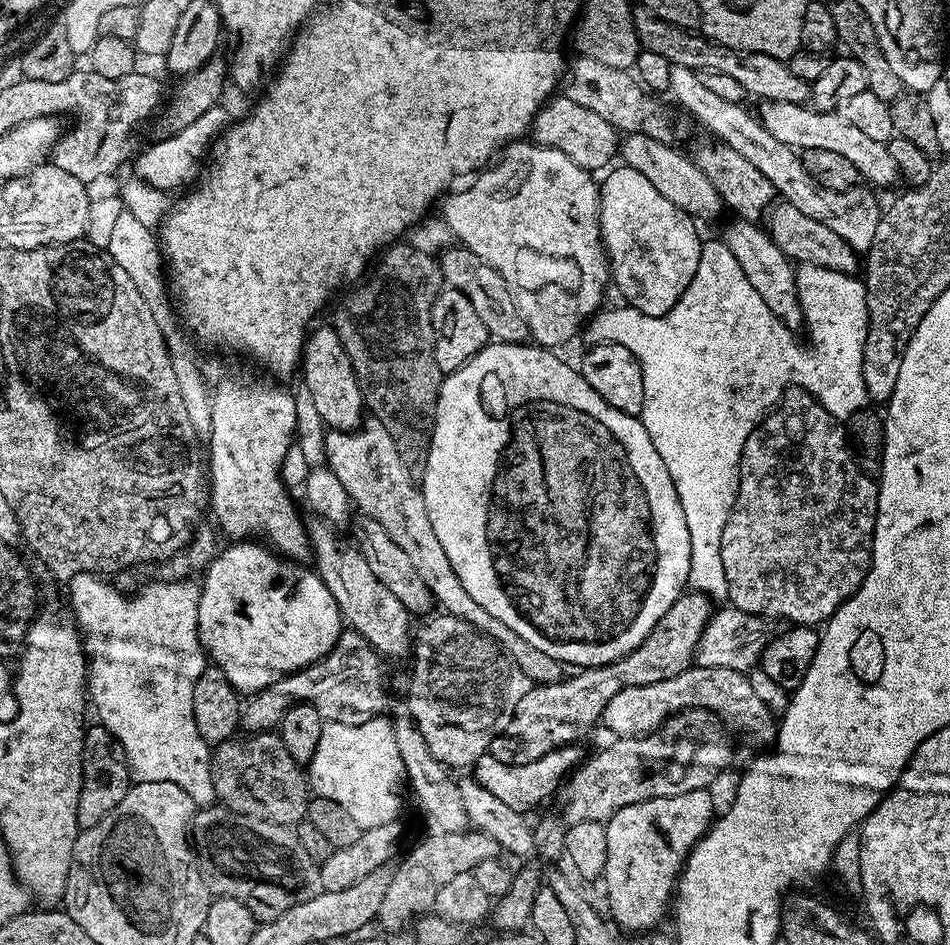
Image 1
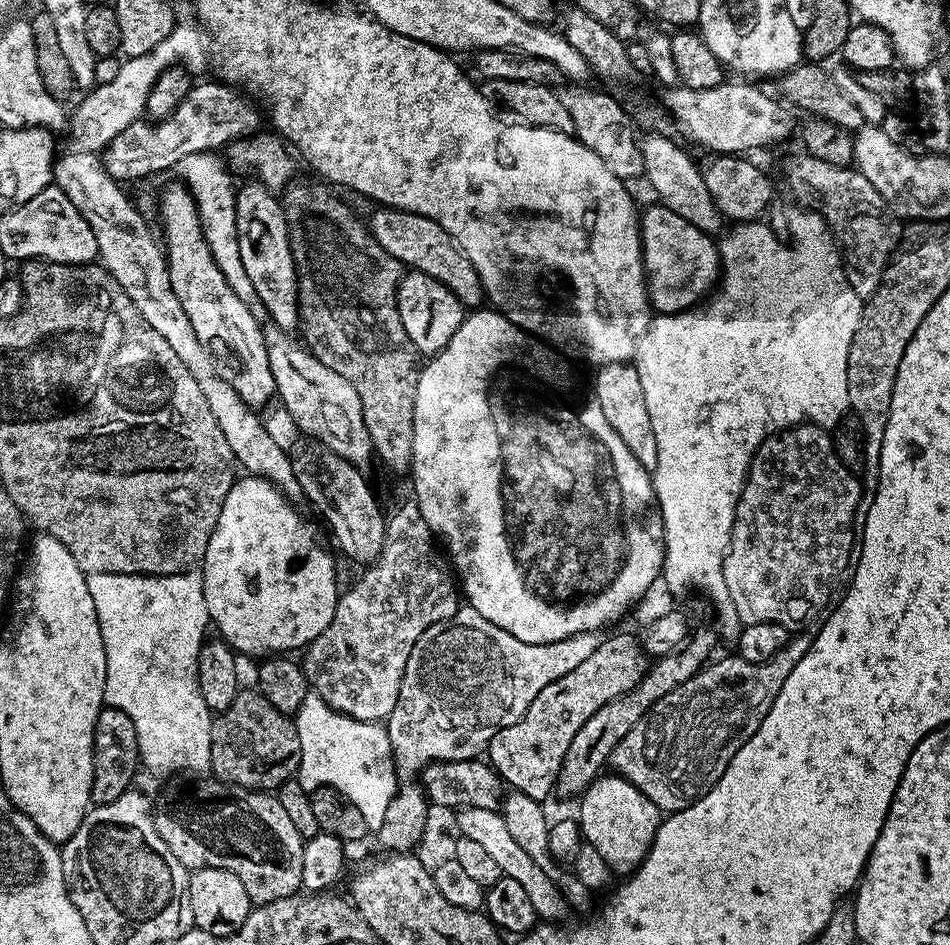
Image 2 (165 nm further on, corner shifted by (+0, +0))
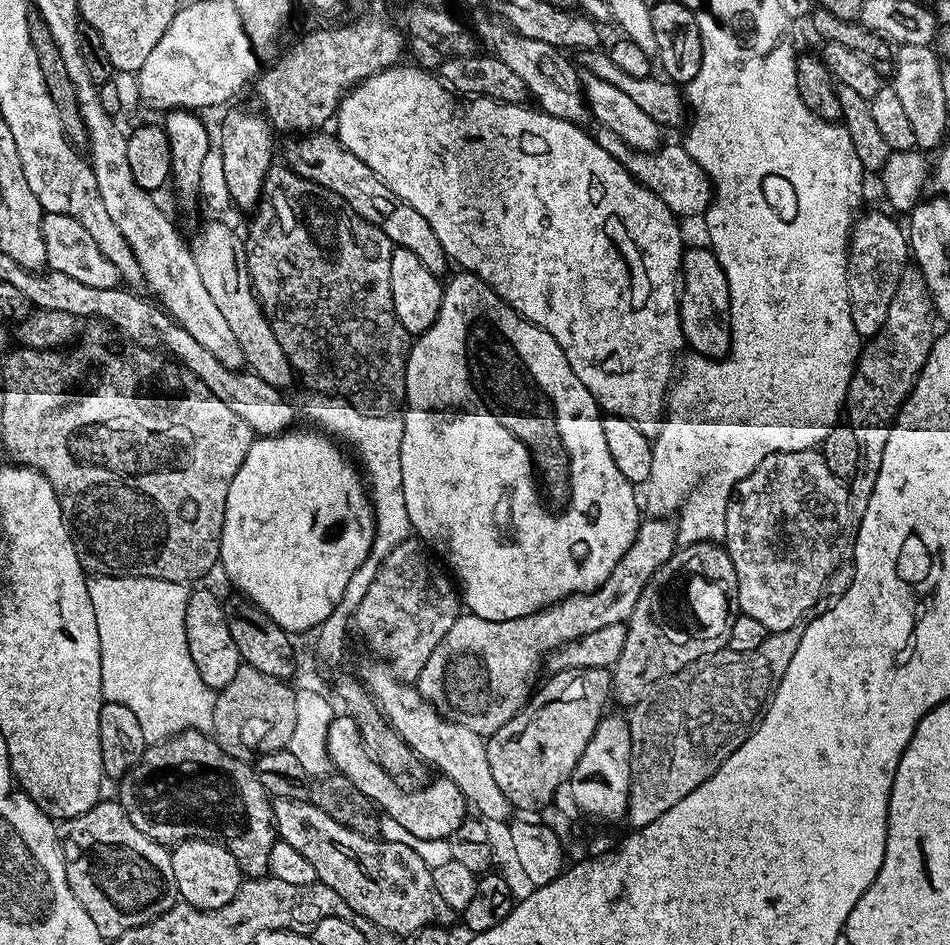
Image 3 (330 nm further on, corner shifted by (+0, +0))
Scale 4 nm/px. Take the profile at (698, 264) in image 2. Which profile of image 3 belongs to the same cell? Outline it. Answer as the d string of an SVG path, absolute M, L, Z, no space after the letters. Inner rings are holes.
M689 247L682 261L682 291L680 292L680 325L684 343L697 356L723 360L732 349L732 319L730 318L730 286L726 274L712 253L711 247Z

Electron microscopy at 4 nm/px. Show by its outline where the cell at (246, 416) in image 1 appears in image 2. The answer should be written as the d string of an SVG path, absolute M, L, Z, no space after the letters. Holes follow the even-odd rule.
M183 182L175 183L166 185L164 193L160 196L160 224L164 227L162 247L168 262L170 286L174 290L178 302L182 302L182 310L186 310L186 318L190 318L190 326L194 326L194 334L198 334L198 342L202 342L202 346L216 361L220 377L234 388L238 398L242 398L242 402L246 402L249 406L264 403L267 405L276 396L276 383L274 374L270 370L261 325L256 323L245 303L230 290L230 285L226 282L222 270L218 268L218 263L212 257L212 250L204 240L198 206L187 185Z

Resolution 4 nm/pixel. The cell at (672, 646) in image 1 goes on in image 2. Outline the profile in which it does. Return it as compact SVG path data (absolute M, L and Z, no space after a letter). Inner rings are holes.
M612 636L609 640L608 637L601 639L598 650L594 650L590 658L585 658L575 670L570 670L570 674L562 674L558 682L550 682L550 686L546 686L546 690L538 694L538 698L530 702L526 714L522 714L522 718L518 718L514 726L506 726L498 730L498 734L494 734L494 738L487 746L486 756L492 767L496 769L501 781L509 789L541 802L547 801L548 795L553 795L556 779L562 770L562 758L566 758L566 750L570 746L570 741L574 739L574 734L578 734L578 730L582 730L586 718L590 718L594 710L602 710L606 702L638 686L638 682L647 674L650 667L649 657L637 645L636 648L628 636Z

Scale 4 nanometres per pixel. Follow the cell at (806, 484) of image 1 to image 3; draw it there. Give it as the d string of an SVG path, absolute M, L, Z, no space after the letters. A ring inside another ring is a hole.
M819 450L775 452L762 458L762 462L758 462L756 469L746 478L742 478L742 482L736 484L736 491L726 510L726 534L722 543L730 554L730 562L734 562L734 574L738 574L737 609L743 615L754 618L757 622L762 622L762 626L766 626L766 630L770 634L797 627L813 611L811 608L819 602L820 595L823 594L824 587L828 584L828 579L835 574L836 567L840 564L840 551L844 548L844 531L848 528L848 520L850 521L848 484L839 480L834 474L830 474L830 466L826 466L826 458Z

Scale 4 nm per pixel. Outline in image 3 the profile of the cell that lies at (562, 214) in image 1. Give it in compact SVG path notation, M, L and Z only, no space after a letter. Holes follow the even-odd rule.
M403 64L375 72L345 92L334 120L340 144L346 146L350 154L362 158L362 162L366 162L366 166L370 166L370 170L374 170L374 174L378 174L378 178L382 178L382 182L386 182L386 186L390 186L390 190L402 198L402 202L414 206L414 210L418 210L418 214L430 222L430 230L434 230L438 242L442 242L442 250L453 265L460 264L456 266L484 280L519 316L546 330L546 334L550 334L550 338L562 346L562 354L566 354L570 370L578 374L582 386L590 390L605 413L621 416L641 426L655 425L665 411L666 397L681 355L680 348L685 347L678 291L686 251L684 236L680 233L681 221L668 209L666 202L662 202L662 198L639 184L613 156L598 146L596 139L589 133L587 136L581 125L554 118L524 104L499 104L497 100L461 98L439 75L431 76L424 68L411 68Z

